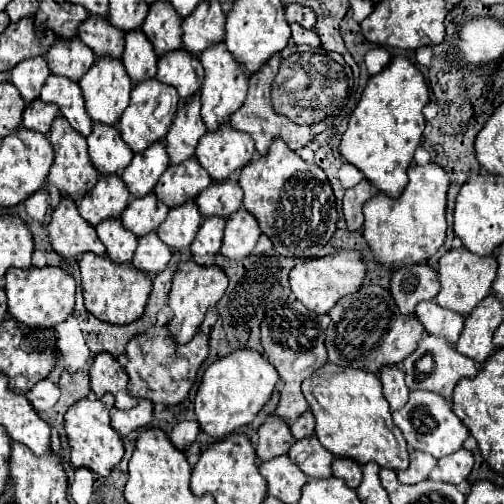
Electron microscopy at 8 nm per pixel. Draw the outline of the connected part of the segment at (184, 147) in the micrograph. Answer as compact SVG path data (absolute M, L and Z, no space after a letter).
M200 95L192 97L188 105L178 109L174 125L166 135L166 151L172 165L194 157L200 137L206 133L206 125L200 117Z

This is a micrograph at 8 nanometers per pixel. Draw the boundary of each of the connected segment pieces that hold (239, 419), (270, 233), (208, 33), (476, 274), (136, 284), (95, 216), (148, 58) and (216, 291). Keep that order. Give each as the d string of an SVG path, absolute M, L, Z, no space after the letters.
M240 349L216 363L212 363L198 387L194 399L194 415L200 431L212 439L222 439L236 429L254 421L258 411L268 403L274 387L278 383L278 371L268 365L268 359L252 349Z
M276 139L268 155L240 171L238 183L244 191L244 209L256 217L262 233L272 241L278 255L292 259L322 257L320 249L332 239L338 213L332 187L318 165L302 161L282 139Z
M202 1L196 11L182 23L184 49L192 55L200 55L208 45L224 43L224 21L226 13L218 1Z
M460 247L460 249L452 249L446 255L440 257L438 263L438 277L442 283L442 289L436 297L436 303L442 305L444 309L450 309L454 313L460 313L462 317L470 315L472 309L492 293L492 281L496 277L496 259L492 255L488 257L480 257L480 255L472 255L468 249Z
M84 253L80 259L80 271L82 271L82 295L84 295L84 307L100 321L110 325L128 325L144 313L144 307L148 303L150 291L152 291L152 279L134 269L126 263L114 263L106 255L98 257L94 253Z
M118 175L100 177L94 189L78 203L80 215L88 221L88 225L100 225L100 221L120 217L120 213L128 207L130 193L124 187L124 181Z
M140 29L126 33L126 49L122 55L122 63L134 83L148 81L148 77L156 77L158 59L154 55L152 43Z
M194 261L178 265L178 271L172 279L172 291L170 291L170 301L168 301L172 315L174 315L168 329L170 329L172 337L176 339L176 343L184 345L200 331L200 325L206 317L206 311L222 299L226 287L228 287L228 277L218 267L200 267Z

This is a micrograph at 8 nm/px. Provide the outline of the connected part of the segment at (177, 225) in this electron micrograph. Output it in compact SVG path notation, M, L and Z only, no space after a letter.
M188 201L186 205L174 207L168 213L166 221L158 229L158 237L168 247L172 247L176 251L186 251L192 245L202 221L204 219L200 217L200 211L196 209L196 203Z

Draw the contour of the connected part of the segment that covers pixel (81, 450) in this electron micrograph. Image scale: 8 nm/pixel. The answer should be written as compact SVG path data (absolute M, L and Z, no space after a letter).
M106 395L104 399L82 399L76 401L64 415L64 429L70 443L70 465L74 469L86 467L102 477L110 475L110 471L120 463L124 455L124 443L120 435L110 427L110 409L112 409L112 395Z

